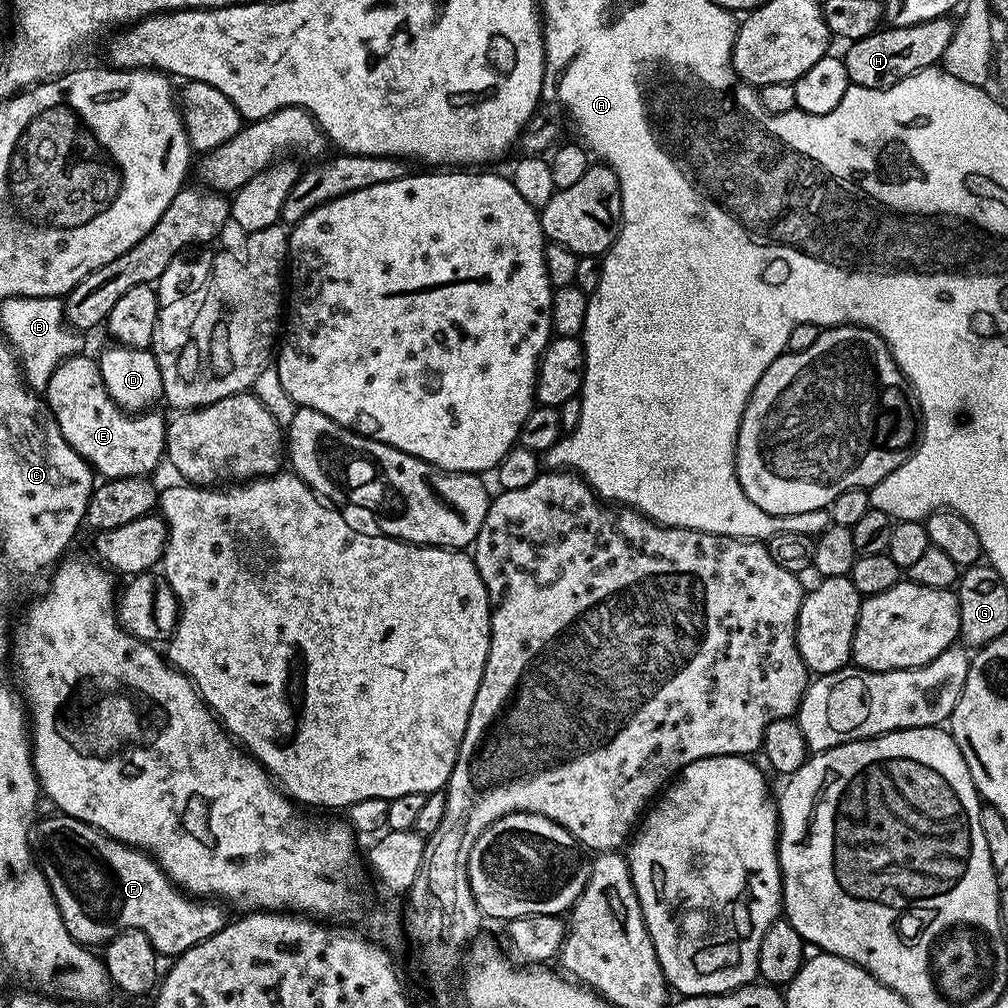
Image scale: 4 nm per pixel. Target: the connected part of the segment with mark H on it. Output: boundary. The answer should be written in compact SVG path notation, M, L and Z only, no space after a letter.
M939 16L905 28L885 27L866 38L853 40L842 52L846 74L852 84L863 88L889 88L919 68L931 68L941 63L943 52L950 44L957 25L948 16Z

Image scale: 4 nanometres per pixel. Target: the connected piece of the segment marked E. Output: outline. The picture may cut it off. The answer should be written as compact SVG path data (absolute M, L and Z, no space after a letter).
M81 354L60 361L50 377L46 399L58 422L58 430L62 430L62 438L66 438L99 475L101 472L105 481L131 476L151 477L160 459L161 462L165 459L168 428L165 418L156 410L129 414L121 409L107 393L98 363L92 356Z

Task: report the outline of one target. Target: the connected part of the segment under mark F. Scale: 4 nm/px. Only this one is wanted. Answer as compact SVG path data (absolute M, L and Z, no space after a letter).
M55 815L48 816L45 820L37 819L33 823L30 843L36 863L40 865L54 902L62 914L62 922L66 922L66 930L70 930L70 934L79 944L104 946L120 932L137 928L142 934L146 934L146 938L150 938L153 950L161 957L175 958L224 928L225 909L219 903L208 898L189 898L173 884L171 878L156 865L148 853L118 842L105 832L91 828L86 822L75 820L72 816Z

